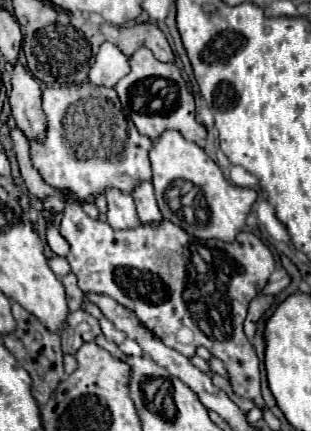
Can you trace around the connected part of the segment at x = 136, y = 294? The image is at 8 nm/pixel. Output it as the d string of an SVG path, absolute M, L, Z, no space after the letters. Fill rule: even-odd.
M65 202L65 216L59 230L71 244L69 264L83 292L99 292L111 296L121 306L133 310L141 324L151 330L165 346L185 356L191 356L197 346L205 346L225 364L225 370L231 374L233 392L241 398L253 400L255 406L267 408L259 390L259 358L243 334L243 320L249 302L261 292L269 274L273 272L275 260L271 250L253 232L241 230L233 242L221 242L217 238L199 242L191 234L185 234L185 230L179 226L173 226L169 220L161 220L157 226L139 224L133 230L113 230L109 222L89 218L79 202ZM181 328L191 330L191 342L185 344L177 340L177 332Z

